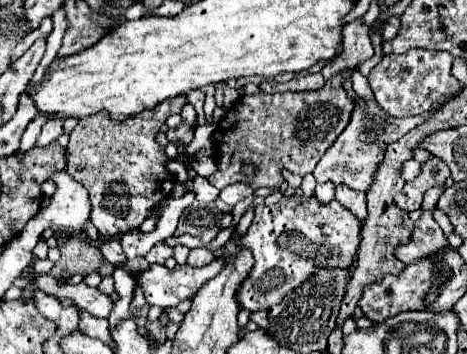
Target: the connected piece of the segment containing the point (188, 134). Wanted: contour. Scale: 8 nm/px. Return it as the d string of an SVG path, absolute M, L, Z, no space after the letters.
M183 121L177 129L169 129L167 131L167 139L173 141L176 146L178 146L179 143L188 146L193 139L196 127L198 127L198 123L194 123L194 125L191 126Z

